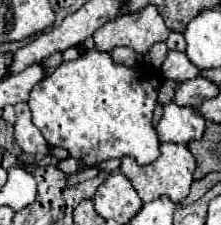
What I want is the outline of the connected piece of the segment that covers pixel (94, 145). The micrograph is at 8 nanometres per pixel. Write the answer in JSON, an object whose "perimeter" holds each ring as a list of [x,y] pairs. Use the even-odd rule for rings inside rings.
{"perimeter":[[[86,50],[78,60],[64,62],[52,74],[48,74],[38,86],[34,86],[28,106],[32,110],[32,122],[40,128],[50,146],[66,148],[68,154],[84,164],[84,168],[92,168],[100,162],[112,158],[134,158],[140,166],[152,164],[160,156],[160,140],[152,126],[152,112],[158,98],[158,86],[154,80],[136,68],[128,68],[124,64],[114,64],[108,52]]]}

